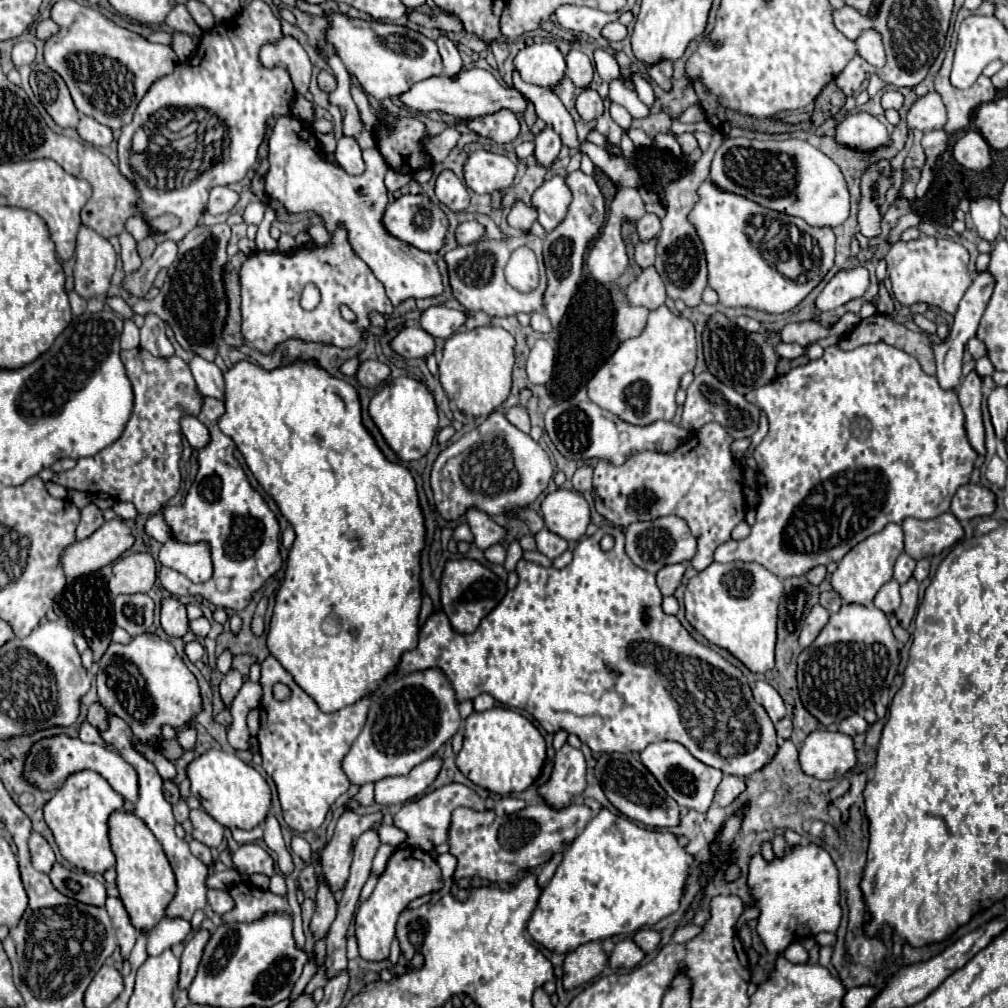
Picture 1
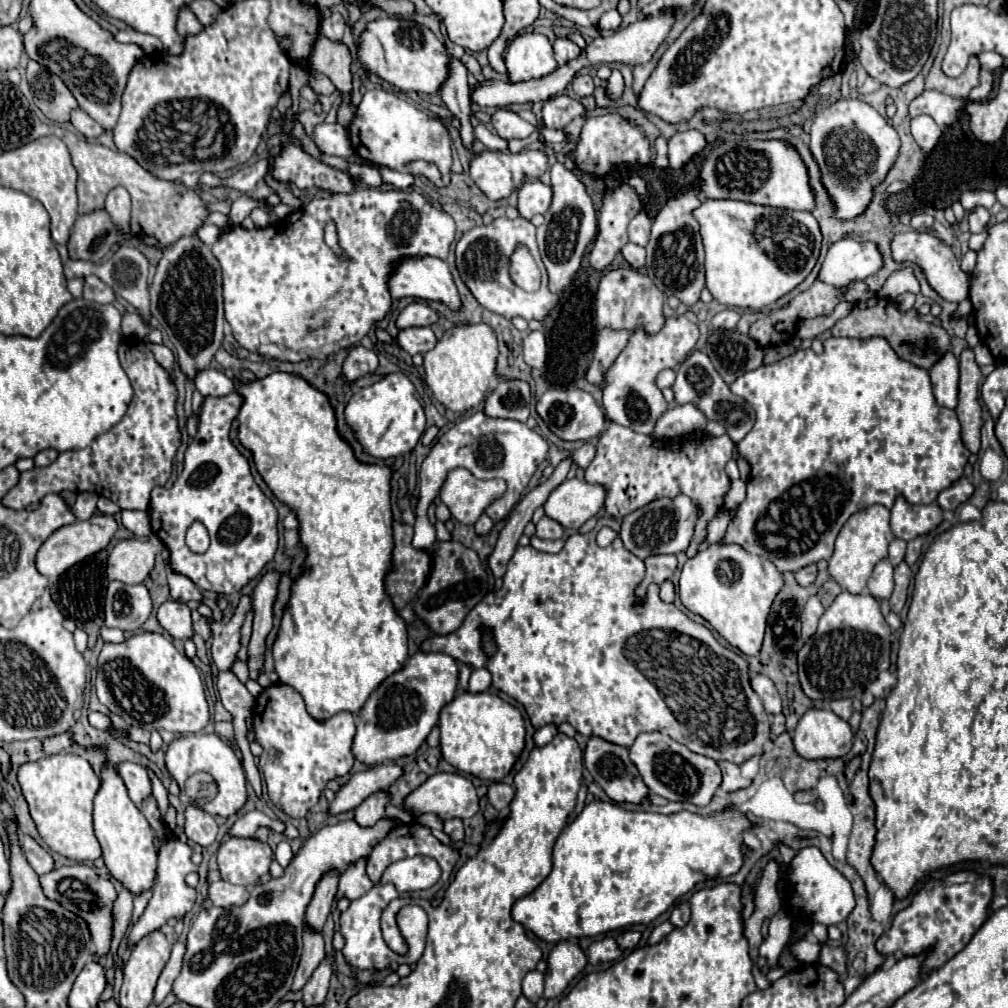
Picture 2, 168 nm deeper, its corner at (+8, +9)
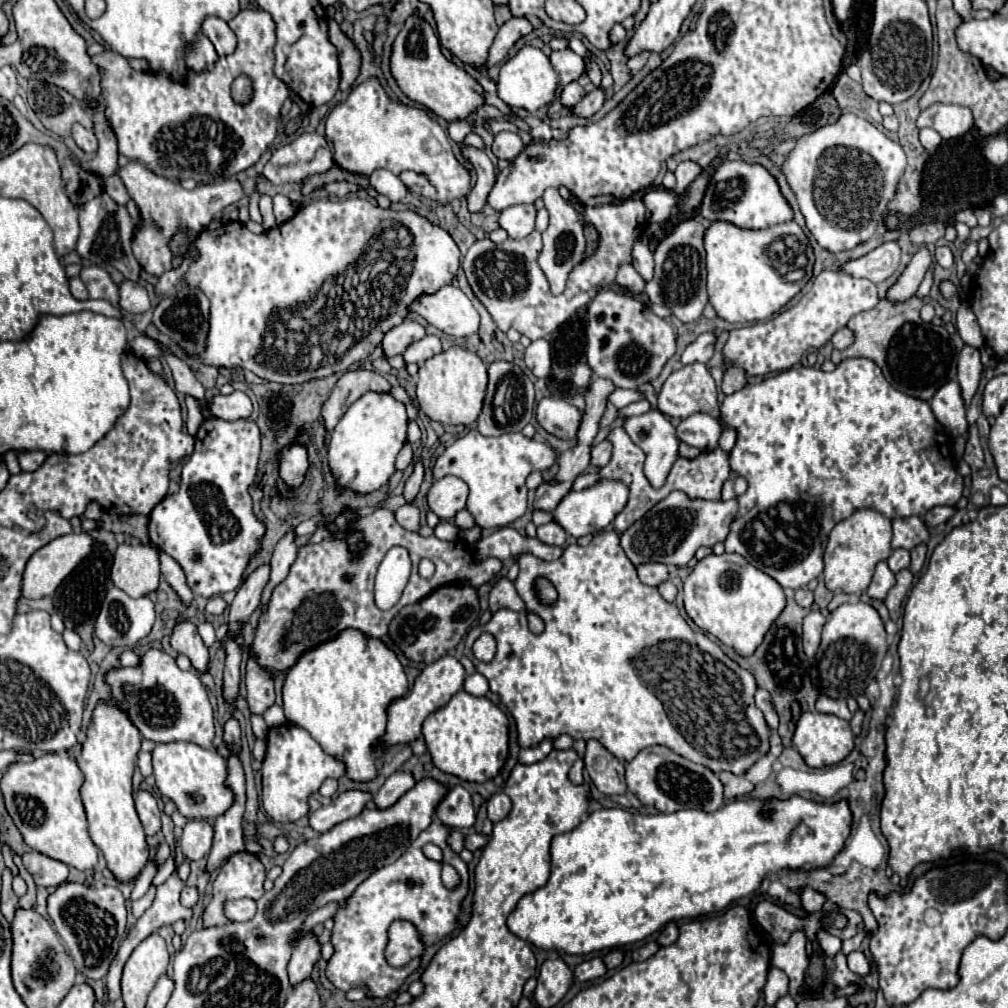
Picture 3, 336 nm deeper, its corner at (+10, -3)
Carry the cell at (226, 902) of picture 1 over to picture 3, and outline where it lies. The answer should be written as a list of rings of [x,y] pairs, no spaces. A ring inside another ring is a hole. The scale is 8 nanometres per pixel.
[[[238,899],[226,903],[226,917],[232,921],[250,921],[256,913],[256,901],[254,899]]]

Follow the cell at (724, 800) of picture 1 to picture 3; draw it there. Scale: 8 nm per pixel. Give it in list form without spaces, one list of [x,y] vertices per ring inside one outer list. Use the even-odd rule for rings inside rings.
[[[722,771],[720,775],[720,781],[724,783],[724,797],[726,799],[736,799],[736,797],[744,797],[748,795],[754,785],[746,779],[746,777],[738,777],[734,773],[728,773],[728,771]]]

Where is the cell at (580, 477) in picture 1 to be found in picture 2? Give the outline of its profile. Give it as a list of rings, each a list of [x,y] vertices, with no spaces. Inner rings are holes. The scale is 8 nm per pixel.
[[[584,443],[580,449],[576,449],[576,451],[572,453],[572,463],[578,465],[580,469],[586,469],[586,467],[590,465],[594,453],[596,453],[596,447],[594,447],[592,443]]]

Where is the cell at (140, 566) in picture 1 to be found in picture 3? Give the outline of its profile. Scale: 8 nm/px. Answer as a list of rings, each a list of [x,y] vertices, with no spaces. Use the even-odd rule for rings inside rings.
[[[120,545],[112,563],[112,582],[130,597],[144,597],[158,589],[160,561],[150,545]]]

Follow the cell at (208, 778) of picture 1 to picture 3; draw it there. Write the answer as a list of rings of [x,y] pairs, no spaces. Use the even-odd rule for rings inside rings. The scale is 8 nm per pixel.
[[[186,741],[156,743],[152,749],[152,767],[158,791],[172,799],[178,811],[188,819],[214,819],[230,807],[230,801],[234,801],[234,795],[224,785],[226,759],[214,749],[202,749],[200,745]],[[192,795],[198,795],[200,801],[192,801]]]

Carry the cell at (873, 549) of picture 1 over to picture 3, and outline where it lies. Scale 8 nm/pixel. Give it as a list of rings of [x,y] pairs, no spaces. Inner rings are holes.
[[[856,509],[848,519],[842,519],[830,531],[824,551],[824,581],[830,591],[842,591],[860,597],[870,585],[874,565],[890,557],[892,525],[890,519],[876,509]]]

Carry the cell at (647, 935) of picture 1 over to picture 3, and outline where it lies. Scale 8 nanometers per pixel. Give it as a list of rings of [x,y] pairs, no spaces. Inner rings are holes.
[[[614,949],[614,951],[606,953],[606,955],[602,957],[602,961],[604,961],[604,965],[606,965],[608,969],[616,969],[616,967],[620,967],[622,961],[624,961],[624,951]]]

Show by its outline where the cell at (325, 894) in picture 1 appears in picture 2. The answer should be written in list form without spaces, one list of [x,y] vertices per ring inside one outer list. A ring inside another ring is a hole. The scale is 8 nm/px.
[[[304,921],[302,939],[304,939],[304,953],[302,953],[300,965],[298,965],[298,969],[296,969],[292,989],[302,989],[304,983],[308,981],[308,977],[314,973],[316,965],[318,965],[318,963],[322,961],[322,957],[326,955],[322,935],[320,935],[318,931],[314,931],[306,921]]]

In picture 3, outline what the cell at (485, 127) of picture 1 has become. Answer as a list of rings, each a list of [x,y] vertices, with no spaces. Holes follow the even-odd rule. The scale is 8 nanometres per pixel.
[[[502,131],[498,135],[494,135],[494,143],[492,143],[492,151],[498,159],[508,159],[512,161],[520,151],[524,149],[524,143],[520,139],[518,133],[508,133]]]

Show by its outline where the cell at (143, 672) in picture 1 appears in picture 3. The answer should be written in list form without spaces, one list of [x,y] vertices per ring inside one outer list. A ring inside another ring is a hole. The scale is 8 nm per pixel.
[[[150,649],[142,657],[140,667],[122,667],[110,671],[106,683],[110,685],[112,701],[118,701],[118,707],[130,713],[130,719],[140,729],[144,739],[154,743],[190,741],[204,749],[212,749],[216,729],[206,687],[200,683],[196,671],[178,669],[174,657],[168,653]]]

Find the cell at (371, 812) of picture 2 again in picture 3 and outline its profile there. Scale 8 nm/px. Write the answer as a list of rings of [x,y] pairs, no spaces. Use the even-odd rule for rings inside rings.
[[[398,769],[396,773],[392,773],[386,783],[382,785],[382,789],[374,795],[374,801],[376,801],[376,807],[378,809],[386,809],[390,805],[394,805],[408,789],[414,787],[414,775],[410,771],[402,771]]]

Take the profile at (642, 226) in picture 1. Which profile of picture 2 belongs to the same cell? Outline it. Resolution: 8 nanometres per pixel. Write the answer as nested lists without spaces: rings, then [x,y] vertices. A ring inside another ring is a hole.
[[[638,213],[630,225],[628,225],[628,235],[630,235],[630,241],[636,243],[636,245],[646,245],[648,243],[648,237],[650,237],[650,217],[646,213]]]

